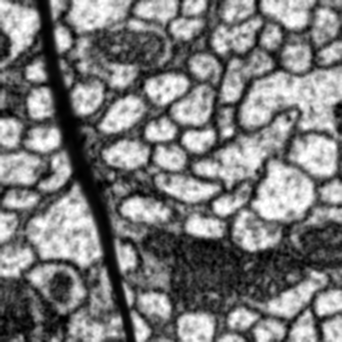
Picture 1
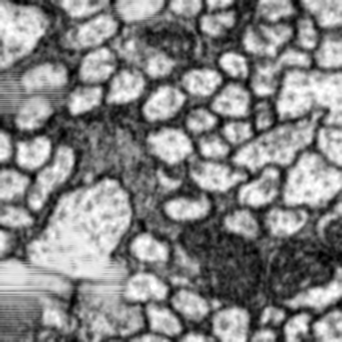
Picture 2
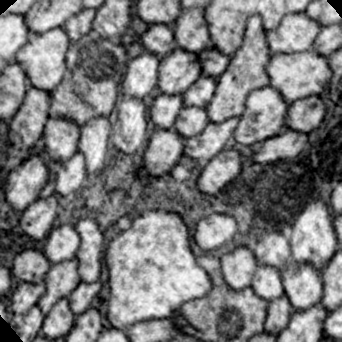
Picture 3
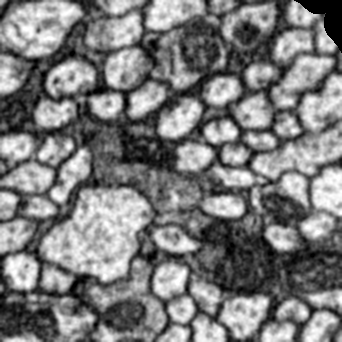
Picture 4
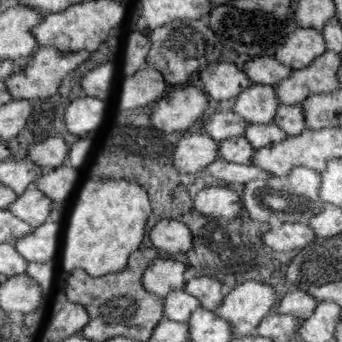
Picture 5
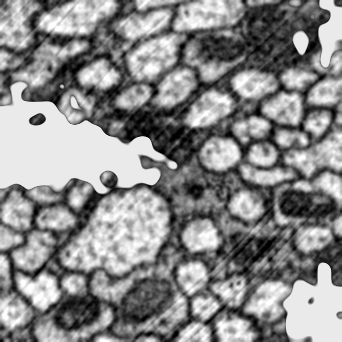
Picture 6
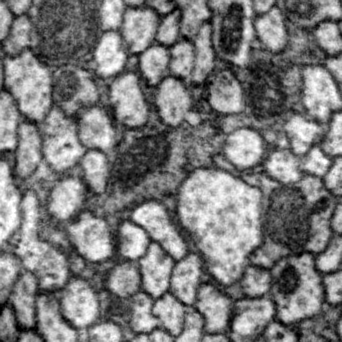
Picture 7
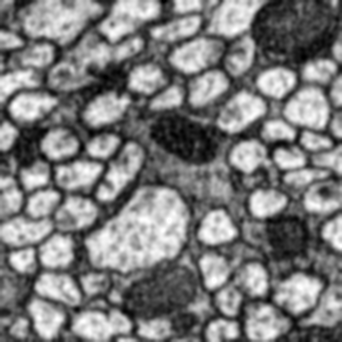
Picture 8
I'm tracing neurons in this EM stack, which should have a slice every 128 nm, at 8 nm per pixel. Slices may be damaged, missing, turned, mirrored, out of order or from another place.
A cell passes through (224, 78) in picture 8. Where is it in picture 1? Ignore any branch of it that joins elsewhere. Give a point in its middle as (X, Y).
(88, 98)

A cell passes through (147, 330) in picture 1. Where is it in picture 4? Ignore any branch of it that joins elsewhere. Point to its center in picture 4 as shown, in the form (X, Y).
(183, 310)

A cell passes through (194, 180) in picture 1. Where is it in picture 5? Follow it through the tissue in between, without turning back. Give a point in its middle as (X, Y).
(228, 172)

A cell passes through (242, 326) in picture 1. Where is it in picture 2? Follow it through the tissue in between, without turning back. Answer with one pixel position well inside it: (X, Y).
(272, 315)

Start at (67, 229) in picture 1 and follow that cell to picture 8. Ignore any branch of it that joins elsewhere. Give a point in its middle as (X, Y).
(150, 227)

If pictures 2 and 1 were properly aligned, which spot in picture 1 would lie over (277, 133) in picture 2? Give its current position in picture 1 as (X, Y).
(260, 141)

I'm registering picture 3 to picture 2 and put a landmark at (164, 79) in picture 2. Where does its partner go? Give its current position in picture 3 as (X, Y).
(105, 113)

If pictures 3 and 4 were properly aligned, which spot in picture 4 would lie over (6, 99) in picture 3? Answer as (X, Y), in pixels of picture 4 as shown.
(94, 4)

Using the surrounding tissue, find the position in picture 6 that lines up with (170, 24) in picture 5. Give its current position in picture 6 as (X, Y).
(193, 27)

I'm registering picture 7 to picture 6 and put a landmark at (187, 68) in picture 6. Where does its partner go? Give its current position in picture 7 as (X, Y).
(78, 128)

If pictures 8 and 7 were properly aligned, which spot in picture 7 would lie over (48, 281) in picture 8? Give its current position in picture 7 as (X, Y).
(249, 317)

